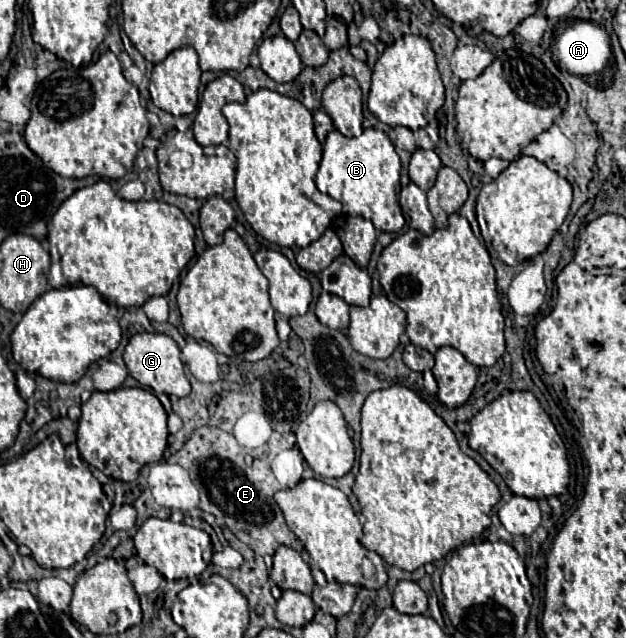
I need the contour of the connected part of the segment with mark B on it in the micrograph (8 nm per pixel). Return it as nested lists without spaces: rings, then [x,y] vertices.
[[[364,129],[360,137],[344,137],[340,131],[328,133],[324,155],[316,173],[316,187],[344,205],[344,213],[370,219],[378,231],[400,231],[404,215],[398,205],[400,157],[390,137],[378,129]]]

